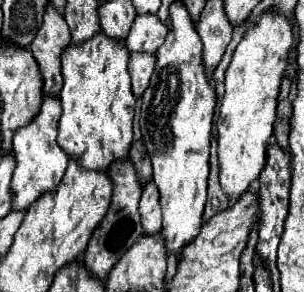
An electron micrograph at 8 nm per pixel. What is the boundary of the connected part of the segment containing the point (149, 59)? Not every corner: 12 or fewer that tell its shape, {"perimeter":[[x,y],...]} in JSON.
{"perimeter":[[130,54],[132,94],[140,98],[156,66],[154,54]]}

